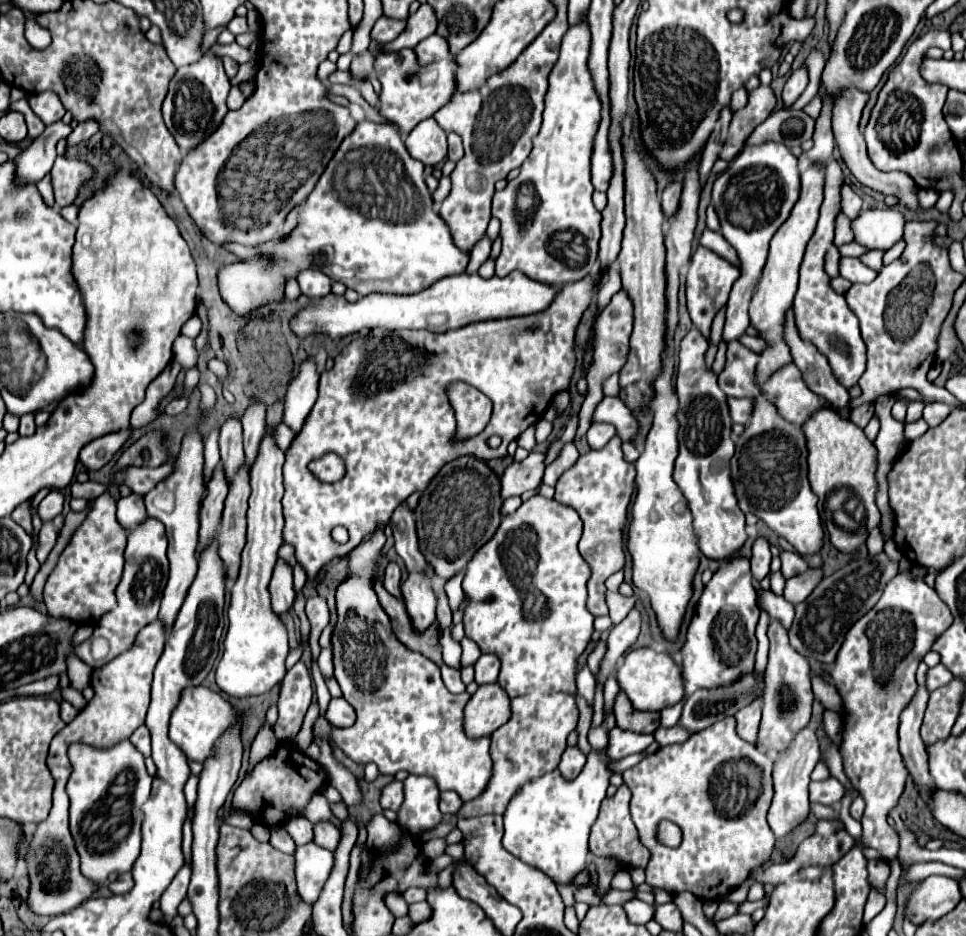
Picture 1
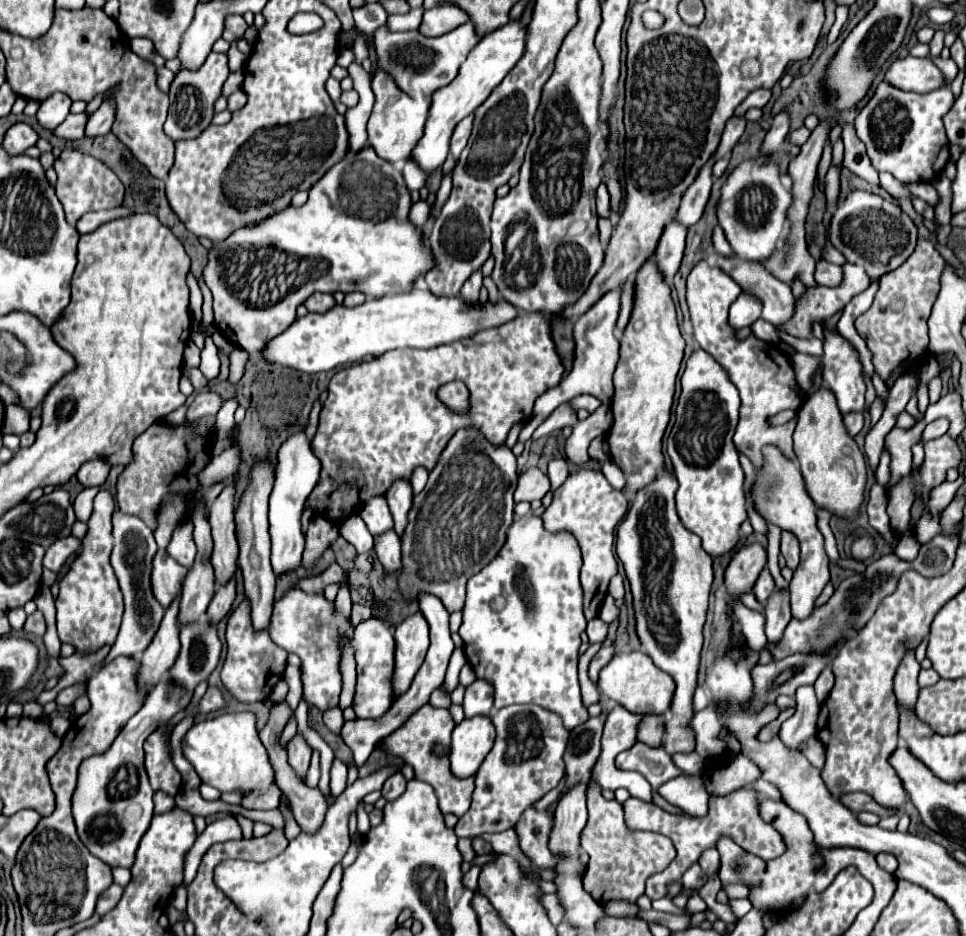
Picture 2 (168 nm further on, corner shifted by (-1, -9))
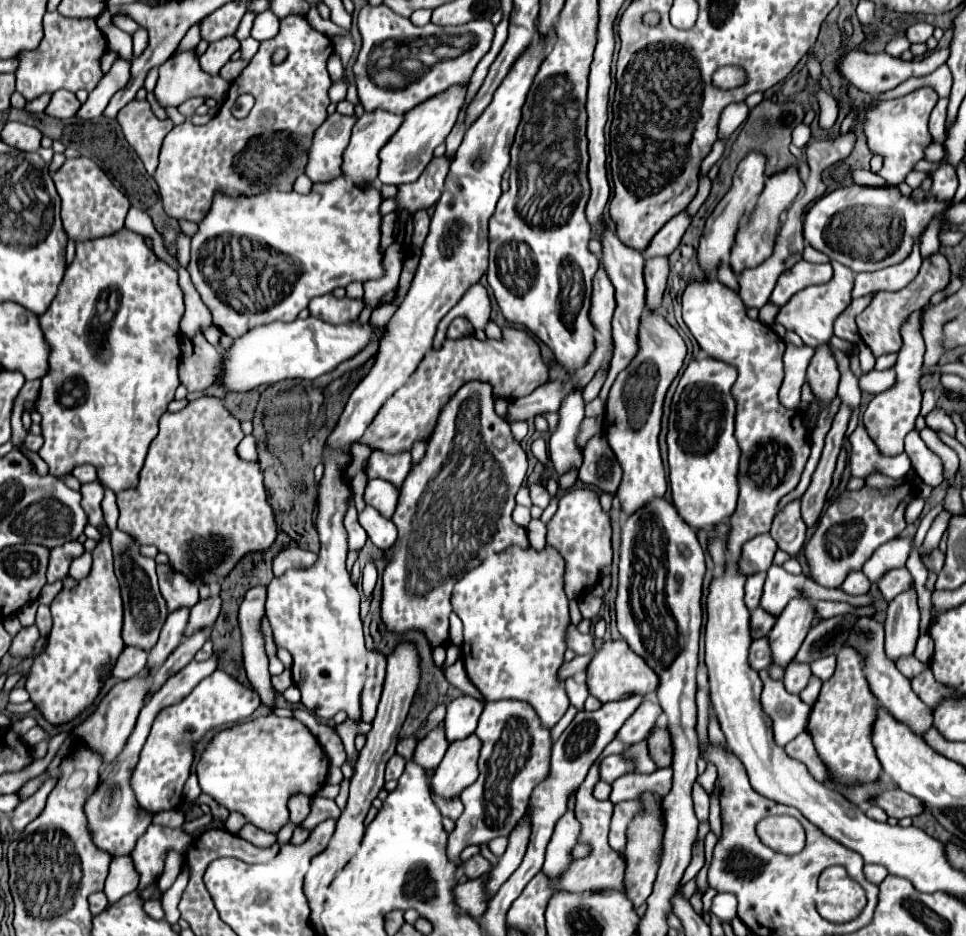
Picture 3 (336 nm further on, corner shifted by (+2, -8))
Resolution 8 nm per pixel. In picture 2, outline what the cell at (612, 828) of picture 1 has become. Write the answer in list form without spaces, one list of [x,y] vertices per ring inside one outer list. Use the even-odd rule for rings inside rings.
[[[593,784],[587,786],[587,810],[589,820],[581,832],[581,848],[589,854],[587,872],[583,876],[585,890],[597,900],[623,898],[635,902],[645,892],[647,878],[665,870],[675,858],[673,842],[661,834],[627,830],[623,806],[619,802],[605,800],[601,790]]]

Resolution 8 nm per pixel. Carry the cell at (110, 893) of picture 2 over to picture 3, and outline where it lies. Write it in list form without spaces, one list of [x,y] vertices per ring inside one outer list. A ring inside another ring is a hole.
[[[102,891],[90,895],[88,897],[88,903],[90,903],[90,913],[92,915],[98,915],[98,913],[102,913],[108,907],[108,899],[106,899],[106,895]]]

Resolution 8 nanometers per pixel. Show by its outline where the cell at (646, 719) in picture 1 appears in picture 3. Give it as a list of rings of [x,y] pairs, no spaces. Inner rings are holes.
[[[654,727],[654,733],[650,733],[648,737],[648,749],[650,749],[650,757],[656,761],[658,767],[670,767],[672,765],[672,739],[668,729],[664,727]]]

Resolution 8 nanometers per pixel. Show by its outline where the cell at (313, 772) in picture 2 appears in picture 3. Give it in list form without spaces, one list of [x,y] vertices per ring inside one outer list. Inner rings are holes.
[[[266,715],[254,721],[236,723],[216,733],[214,739],[208,743],[206,751],[202,753],[202,759],[196,767],[196,775],[202,793],[210,795],[218,805],[226,807],[228,811],[238,811],[254,827],[276,835],[278,829],[282,829],[288,823],[288,799],[294,793],[304,793],[308,797],[314,797],[326,783],[328,767],[330,761],[322,745],[306,725],[302,725],[296,719],[280,719],[276,715]]]

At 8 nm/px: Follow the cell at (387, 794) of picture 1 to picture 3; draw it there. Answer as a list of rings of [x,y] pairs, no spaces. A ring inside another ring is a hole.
[[[394,753],[394,755],[390,757],[390,761],[386,763],[386,781],[400,779],[400,775],[402,775],[402,771],[404,771],[404,763],[406,763],[406,759],[404,759],[402,755]]]

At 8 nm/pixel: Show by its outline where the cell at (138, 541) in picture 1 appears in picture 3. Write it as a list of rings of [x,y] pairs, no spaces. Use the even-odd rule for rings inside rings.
[[[168,563],[156,567],[158,579],[160,579],[160,589],[162,597],[168,603],[168,611],[172,613],[174,609],[190,609],[198,603],[198,587],[186,579],[184,575],[176,573]]]

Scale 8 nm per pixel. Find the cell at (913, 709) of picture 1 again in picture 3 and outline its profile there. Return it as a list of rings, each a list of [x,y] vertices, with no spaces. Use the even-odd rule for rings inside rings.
[[[912,585],[906,593],[888,601],[886,617],[886,655],[896,661],[902,655],[912,655],[918,641],[920,609],[916,603],[916,587]]]

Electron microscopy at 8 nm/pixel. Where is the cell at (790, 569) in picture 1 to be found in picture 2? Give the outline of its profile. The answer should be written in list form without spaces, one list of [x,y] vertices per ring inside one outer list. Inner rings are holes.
[[[783,532],[783,538],[781,538],[781,554],[785,556],[785,562],[791,570],[795,570],[799,566],[799,546],[797,546],[797,540],[793,534],[789,532]]]

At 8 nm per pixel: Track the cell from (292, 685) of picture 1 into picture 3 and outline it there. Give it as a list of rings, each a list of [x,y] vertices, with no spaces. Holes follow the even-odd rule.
[[[294,795],[288,801],[288,809],[290,809],[290,823],[294,827],[300,827],[306,815],[310,813],[310,799],[306,795]]]

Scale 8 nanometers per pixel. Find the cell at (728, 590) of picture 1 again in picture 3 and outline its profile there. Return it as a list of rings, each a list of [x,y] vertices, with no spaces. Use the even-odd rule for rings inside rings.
[[[762,533],[760,537],[752,537],[742,547],[742,557],[738,561],[740,571],[744,575],[752,575],[752,573],[758,573],[758,571],[768,571],[768,567],[772,565],[776,549],[778,549],[778,545],[770,537],[770,533]]]

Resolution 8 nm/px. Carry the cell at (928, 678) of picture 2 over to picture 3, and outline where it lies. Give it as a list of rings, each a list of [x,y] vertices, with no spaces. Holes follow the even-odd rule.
[[[910,655],[910,657],[900,657],[900,661],[896,663],[896,667],[910,679],[910,677],[914,677],[914,675],[918,675],[922,669],[924,669],[924,665],[914,657],[914,655]]]

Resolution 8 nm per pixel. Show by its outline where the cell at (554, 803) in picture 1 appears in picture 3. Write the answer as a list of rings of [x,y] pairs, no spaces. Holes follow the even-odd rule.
[[[646,697],[642,701],[642,705],[632,713],[632,717],[622,725],[622,729],[618,731],[616,737],[620,741],[624,741],[626,747],[636,741],[642,741],[644,735],[648,735],[650,729],[656,725],[660,715],[662,715],[662,707],[658,705],[658,701]]]

